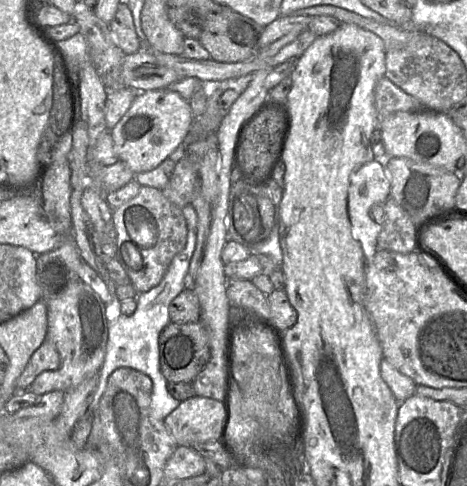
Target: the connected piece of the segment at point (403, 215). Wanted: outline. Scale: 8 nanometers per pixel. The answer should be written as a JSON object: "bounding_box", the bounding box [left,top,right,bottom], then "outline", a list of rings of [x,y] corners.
{"bounding_box":[378,197,423,255],"outline":[[[391,197],[384,202],[384,221],[378,236],[378,250],[423,255],[420,237],[409,214]]]}

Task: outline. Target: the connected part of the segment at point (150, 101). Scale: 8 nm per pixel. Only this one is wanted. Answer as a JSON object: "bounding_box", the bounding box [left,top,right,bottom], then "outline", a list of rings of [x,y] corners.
{"bounding_box":[109,89,195,174],"outline":[[[169,89],[137,93],[132,105],[109,131],[119,161],[126,163],[136,174],[153,170],[184,142],[195,119],[191,104],[179,93]]]}

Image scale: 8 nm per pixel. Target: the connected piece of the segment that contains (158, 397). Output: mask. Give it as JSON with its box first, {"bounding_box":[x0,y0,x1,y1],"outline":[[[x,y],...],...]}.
{"bounding_box":[88,229,196,447],"outline":[[[188,229],[185,248],[171,261],[161,282],[151,290],[141,293],[136,297],[137,308],[135,312],[126,316],[121,314],[116,320],[109,323],[109,339],[104,363],[99,371],[98,384],[95,389],[91,404],[88,409],[93,410],[93,421],[88,438],[89,447],[94,440],[102,441],[100,422],[94,418],[94,410],[98,407],[104,394],[109,376],[120,367],[129,367],[140,371],[152,380],[152,393],[150,402],[150,416],[157,420],[164,420],[181,401],[173,398],[167,389],[168,381],[160,368],[159,336],[162,330],[171,323],[169,306],[171,302],[185,289],[185,279],[190,268],[190,261],[195,251],[196,231]]]}

